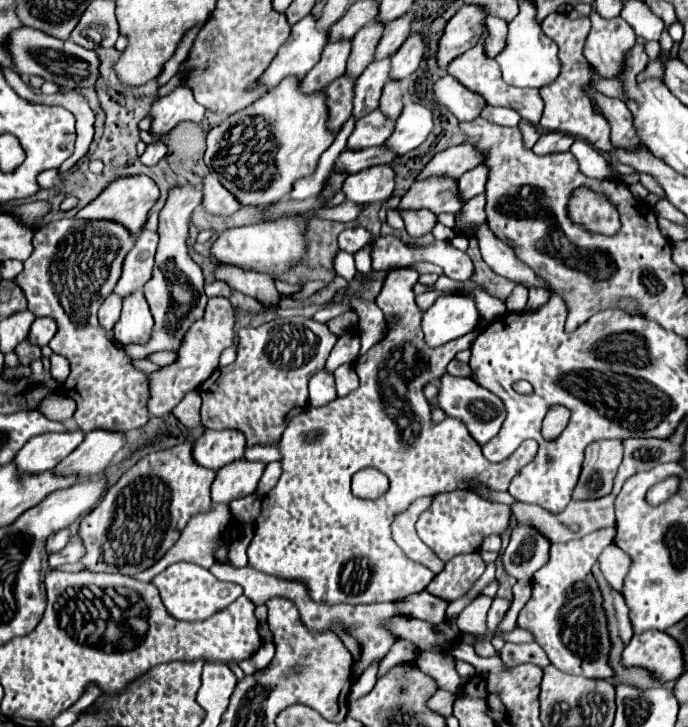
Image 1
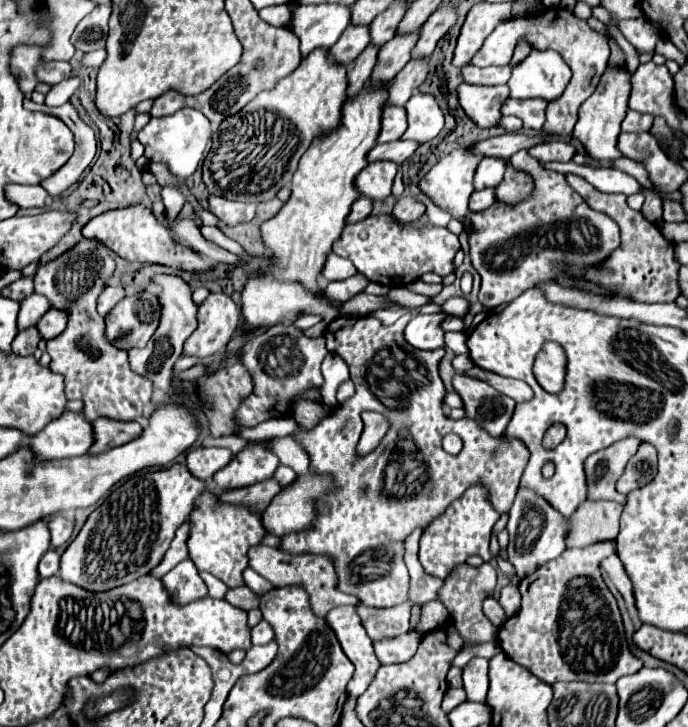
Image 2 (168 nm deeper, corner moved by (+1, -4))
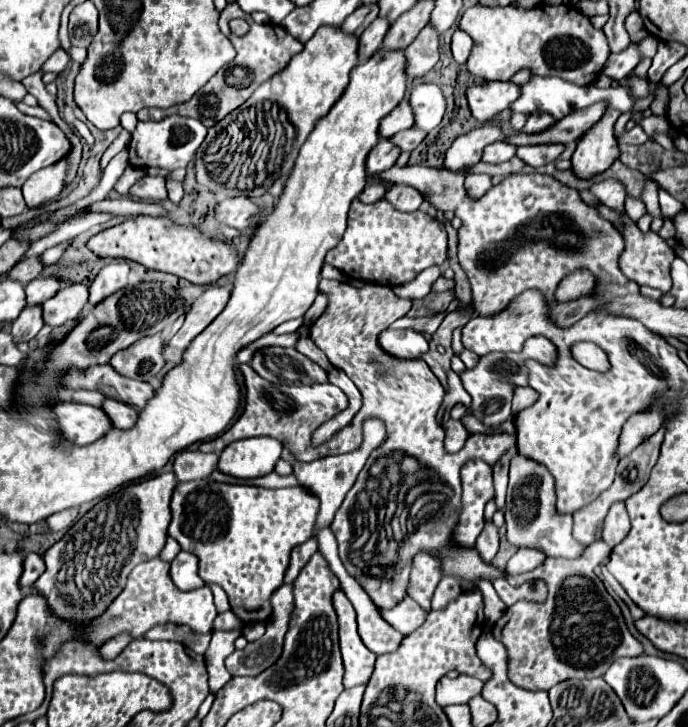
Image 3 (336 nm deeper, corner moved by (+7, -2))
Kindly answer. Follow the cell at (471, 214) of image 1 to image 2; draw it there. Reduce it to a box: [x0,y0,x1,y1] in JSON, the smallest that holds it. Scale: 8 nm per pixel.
[469,190,495,212]

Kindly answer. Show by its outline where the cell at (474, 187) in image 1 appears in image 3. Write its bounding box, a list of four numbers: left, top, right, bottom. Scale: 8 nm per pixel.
[483,140,517,164]

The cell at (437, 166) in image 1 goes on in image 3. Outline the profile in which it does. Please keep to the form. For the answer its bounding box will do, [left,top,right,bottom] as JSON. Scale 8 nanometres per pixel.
[507,102,607,146]

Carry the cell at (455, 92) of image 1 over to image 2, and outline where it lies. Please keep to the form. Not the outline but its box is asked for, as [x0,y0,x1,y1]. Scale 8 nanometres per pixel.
[457,84,509,128]

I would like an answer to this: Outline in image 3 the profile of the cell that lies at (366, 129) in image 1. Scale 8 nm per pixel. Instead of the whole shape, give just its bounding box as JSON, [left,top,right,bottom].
[379,98,415,138]

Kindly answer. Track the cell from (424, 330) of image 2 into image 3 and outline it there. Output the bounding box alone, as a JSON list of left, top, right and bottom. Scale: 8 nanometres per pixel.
[379,330,429,360]

